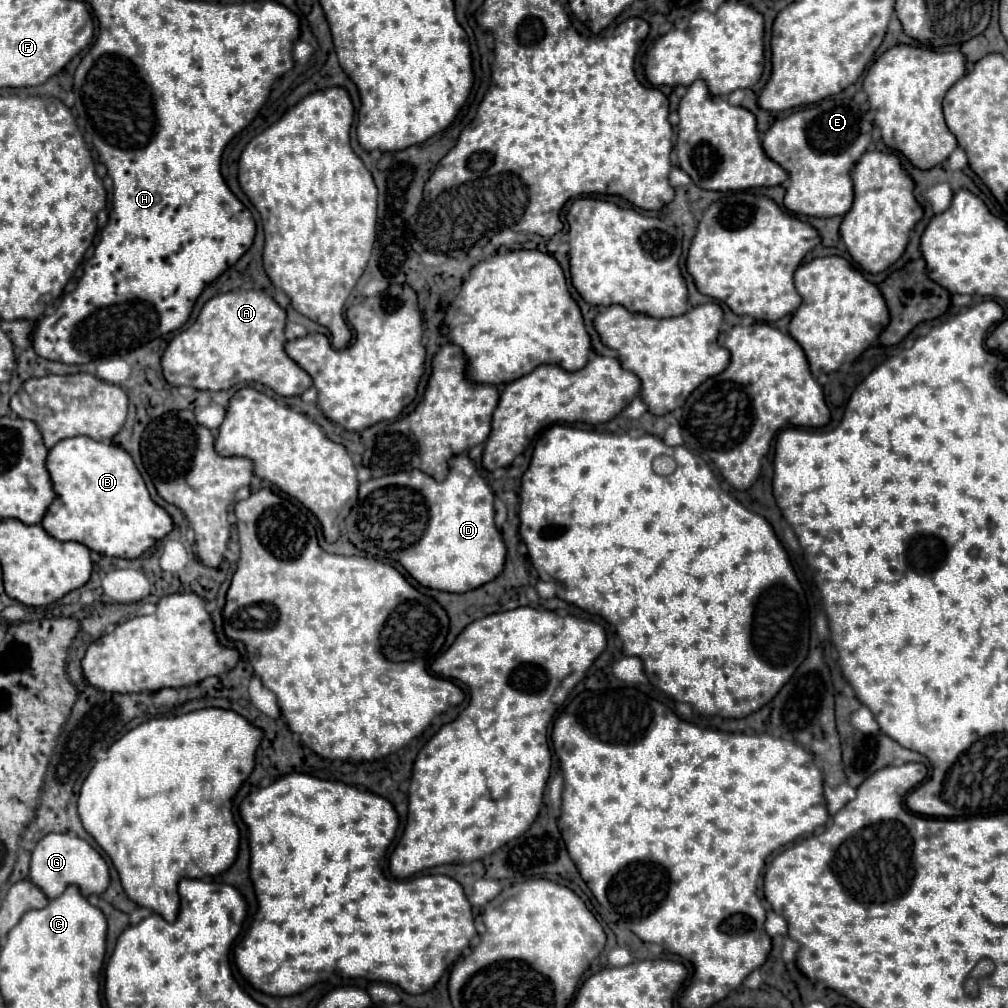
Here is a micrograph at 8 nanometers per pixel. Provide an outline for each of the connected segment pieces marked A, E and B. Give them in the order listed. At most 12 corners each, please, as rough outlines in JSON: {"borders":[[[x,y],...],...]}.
{"borders":[[[258,289],[220,293],[162,355],[176,387],[256,381],[302,395],[286,311]],[[854,99],[776,121],[766,155],[790,173],[786,209],[834,217],[874,129]],[[86,435],[48,453],[42,527],[136,559],[174,529],[134,459]]]}

